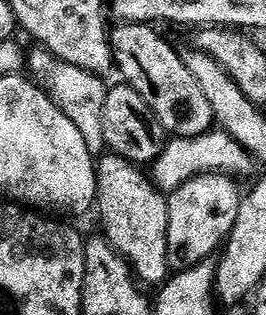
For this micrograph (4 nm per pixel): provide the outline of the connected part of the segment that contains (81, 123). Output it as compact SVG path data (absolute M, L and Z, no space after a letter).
M33 49L37 51L28 52L27 55L27 71L34 83L44 91L47 98L67 116L75 125L75 129L79 129L79 133L83 133L83 137L87 141L87 149L94 157L100 157L106 154L107 148L105 138L103 137L103 101L107 101L107 93L109 87L106 80L99 75L92 75L90 71L79 69L79 65L71 65L67 61L63 61L59 57L55 57L50 51L44 49Z

